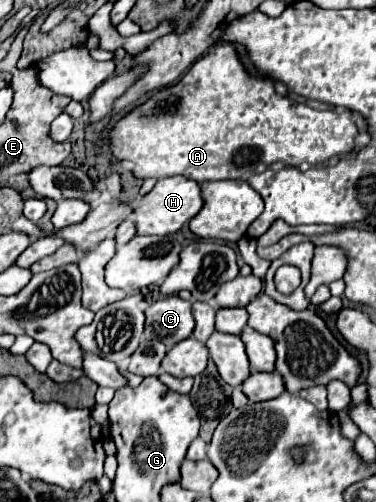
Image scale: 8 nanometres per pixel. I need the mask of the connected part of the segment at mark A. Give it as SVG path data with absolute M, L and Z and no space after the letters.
M223 43L201 57L189 73L169 89L157 91L149 101L123 117L111 133L111 149L115 161L133 161L133 175L139 179L147 177L171 177L183 175L195 181L213 179L241 179L259 169L259 165L283 163L299 167L301 163L319 165L331 157L347 155L355 149L357 125L353 123L353 111L345 109L335 113L331 109L315 111L305 103L291 103L287 95L275 91L275 81L267 77L249 75L243 61L239 59L233 43Z

